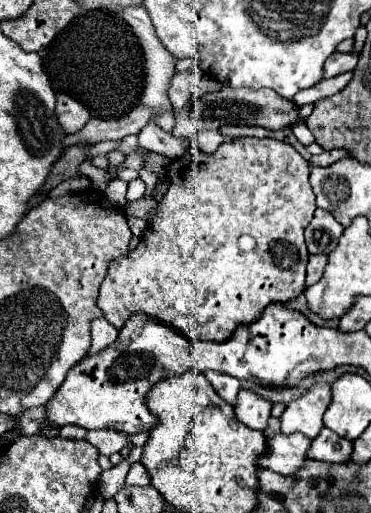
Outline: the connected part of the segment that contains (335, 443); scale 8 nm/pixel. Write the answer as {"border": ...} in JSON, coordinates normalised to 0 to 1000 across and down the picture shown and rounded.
{"border":[[[873,834],[857,846],[857,854],[841,858],[841,873],[830,881],[830,893],[889,904],[943,901],[943,889],[949,889],[949,862],[933,854],[906,854],[906,846],[884,834]]]}

